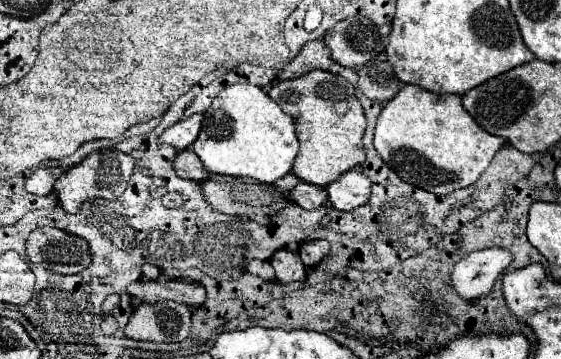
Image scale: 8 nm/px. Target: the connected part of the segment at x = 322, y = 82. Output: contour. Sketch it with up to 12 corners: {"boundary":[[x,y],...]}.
{"boundary":[[343,76],[275,82],[295,122],[293,174],[327,186],[365,160],[363,108]]}

